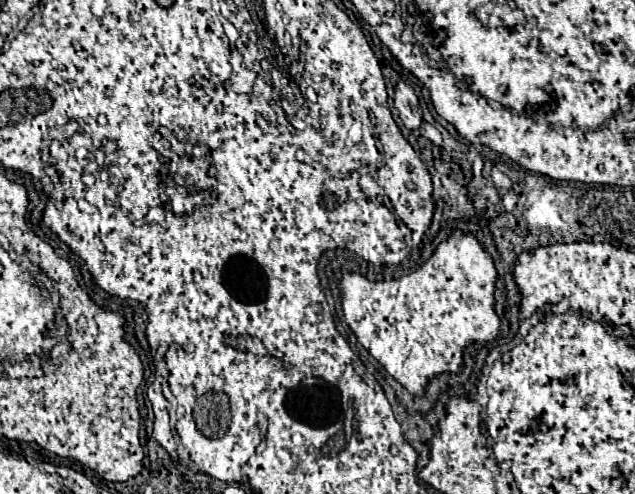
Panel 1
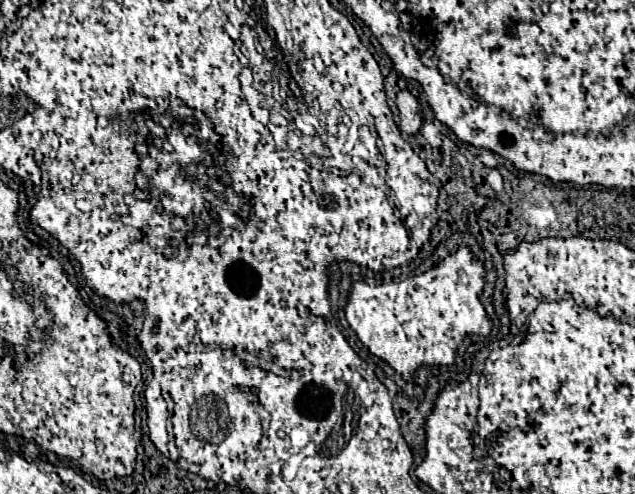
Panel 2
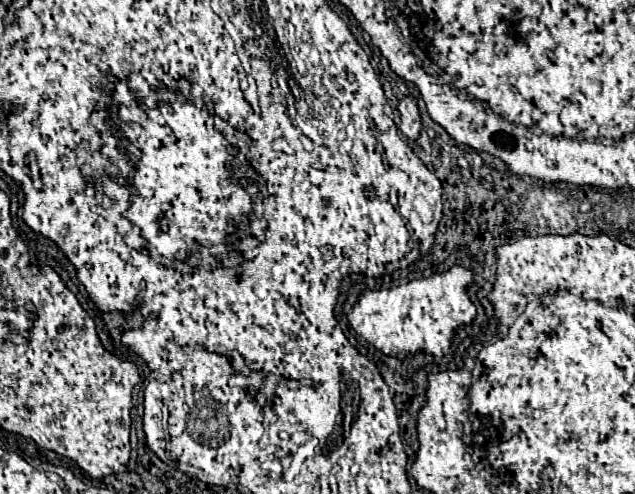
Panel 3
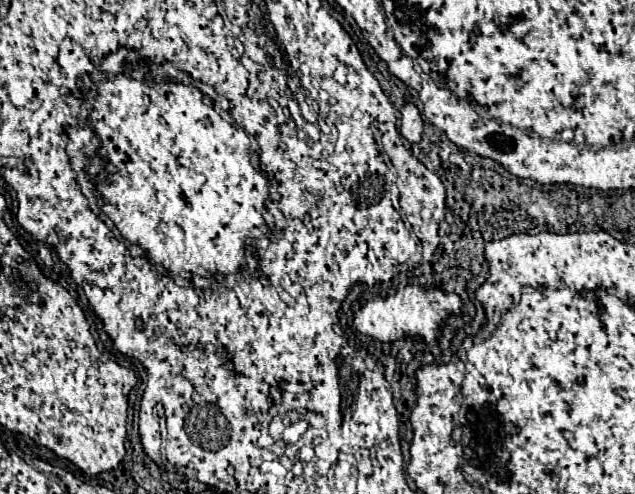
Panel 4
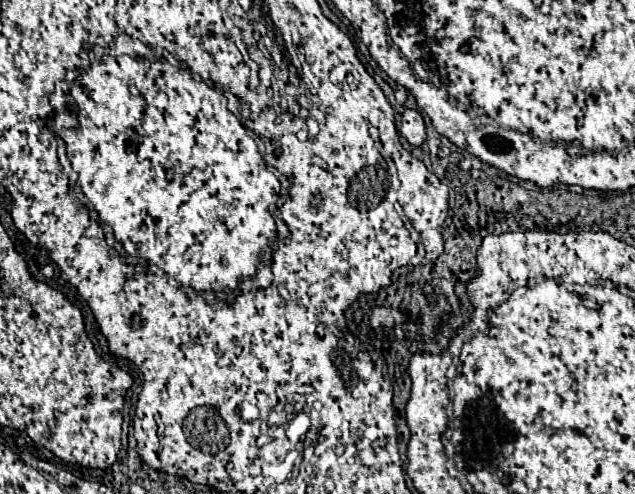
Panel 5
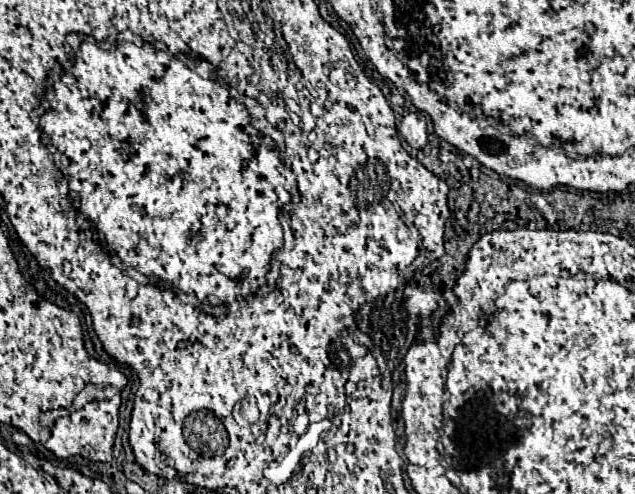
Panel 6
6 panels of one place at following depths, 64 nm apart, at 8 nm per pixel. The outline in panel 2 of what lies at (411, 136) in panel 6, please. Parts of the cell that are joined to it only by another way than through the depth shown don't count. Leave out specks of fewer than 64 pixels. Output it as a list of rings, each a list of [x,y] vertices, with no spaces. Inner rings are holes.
[[[402,90],[402,92],[398,92],[396,106],[400,110],[400,120],[402,120],[400,130],[406,134],[416,134],[422,126],[422,116],[418,114],[416,98],[408,90]]]

